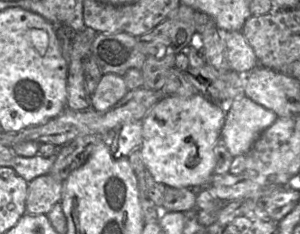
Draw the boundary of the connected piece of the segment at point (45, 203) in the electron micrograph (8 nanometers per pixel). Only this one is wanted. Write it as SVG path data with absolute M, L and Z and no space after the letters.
M50 174L41 175L36 177L27 184L27 197L25 201L25 214L45 214L53 208L56 203L60 203L62 197L63 181L57 180Z

